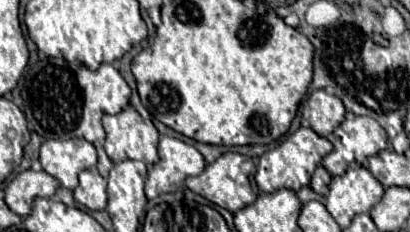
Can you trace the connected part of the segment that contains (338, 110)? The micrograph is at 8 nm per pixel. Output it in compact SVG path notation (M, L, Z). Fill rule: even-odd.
M315 90L301 108L303 118L319 136L327 136L339 126L345 118L345 106L337 96L327 94L325 90Z

